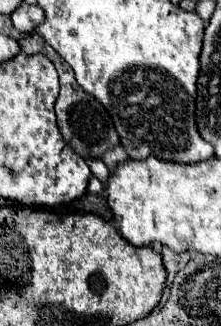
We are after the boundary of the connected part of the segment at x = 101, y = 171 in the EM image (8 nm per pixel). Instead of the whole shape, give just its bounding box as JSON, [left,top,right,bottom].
[88,159,110,187]

